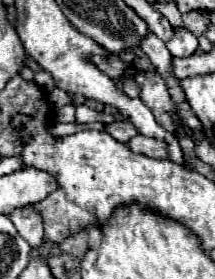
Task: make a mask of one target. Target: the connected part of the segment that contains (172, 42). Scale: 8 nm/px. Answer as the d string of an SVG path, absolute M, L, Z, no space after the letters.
M177 27L177 29L173 29L173 37L169 39L169 43L165 43L167 45L167 49L171 51L171 55L173 57L189 57L189 55L193 55L195 51L197 51L197 37L191 33L191 31L187 31L187 29L183 29L183 27Z

